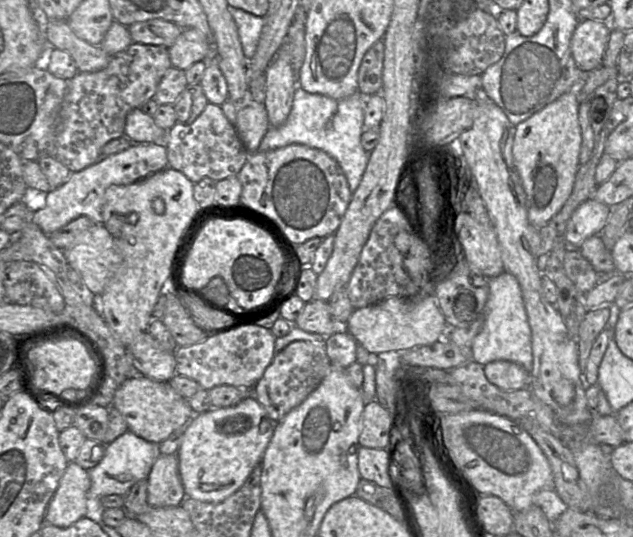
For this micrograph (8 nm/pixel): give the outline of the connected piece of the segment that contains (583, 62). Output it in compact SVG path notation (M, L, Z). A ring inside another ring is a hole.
M585 16L577 24L570 48L577 68L585 75L601 66L611 32L609 21Z

